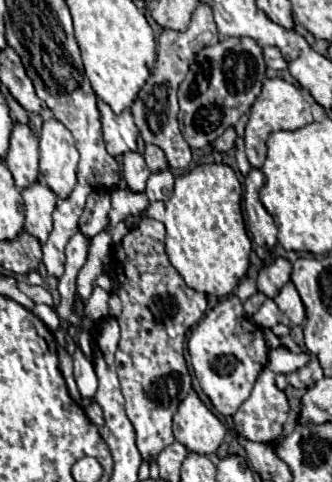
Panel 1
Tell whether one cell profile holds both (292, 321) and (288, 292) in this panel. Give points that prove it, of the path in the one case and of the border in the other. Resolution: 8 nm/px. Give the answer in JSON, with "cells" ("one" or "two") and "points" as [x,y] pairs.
{"cells":"one","points":[[290,307]]}

